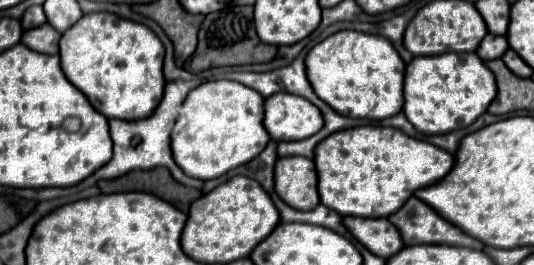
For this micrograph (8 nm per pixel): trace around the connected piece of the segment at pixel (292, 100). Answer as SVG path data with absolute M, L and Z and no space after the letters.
M276 93L264 103L264 127L274 141L308 139L324 127L324 119L310 101Z

